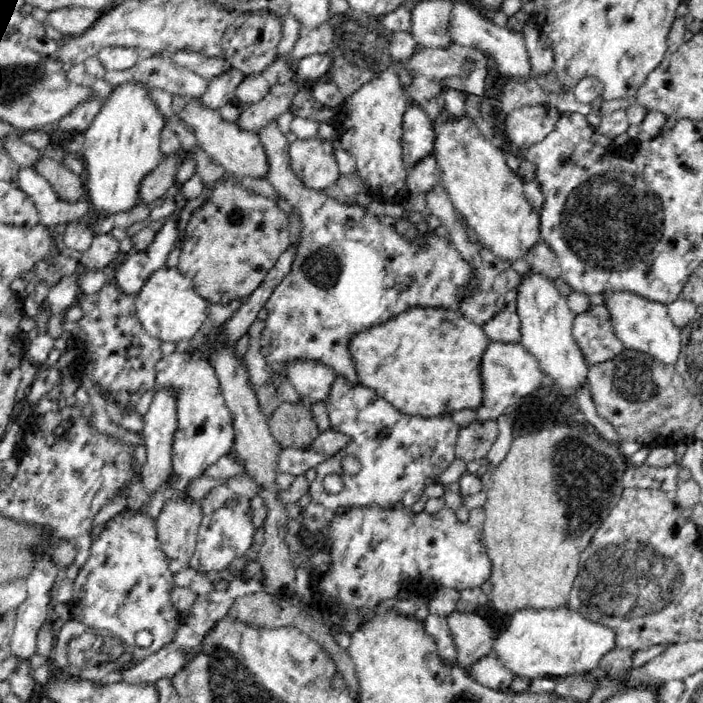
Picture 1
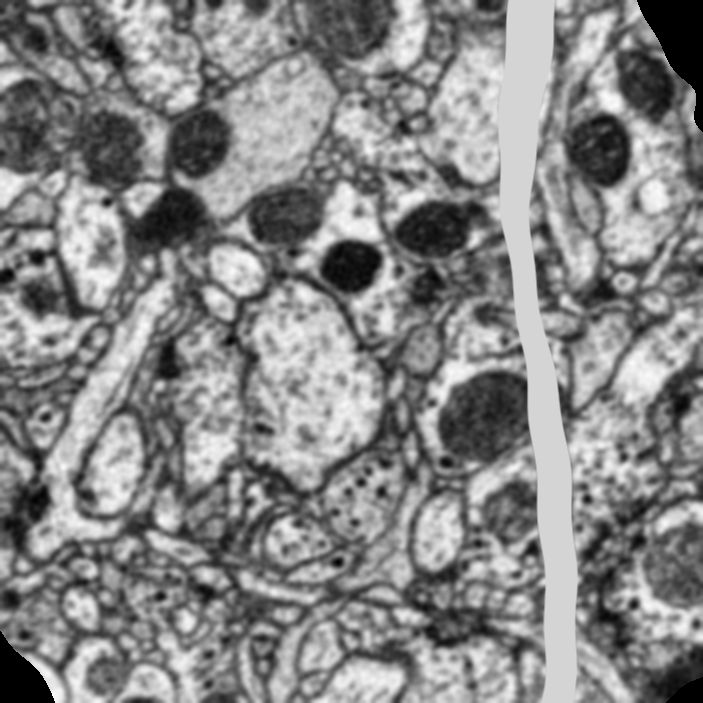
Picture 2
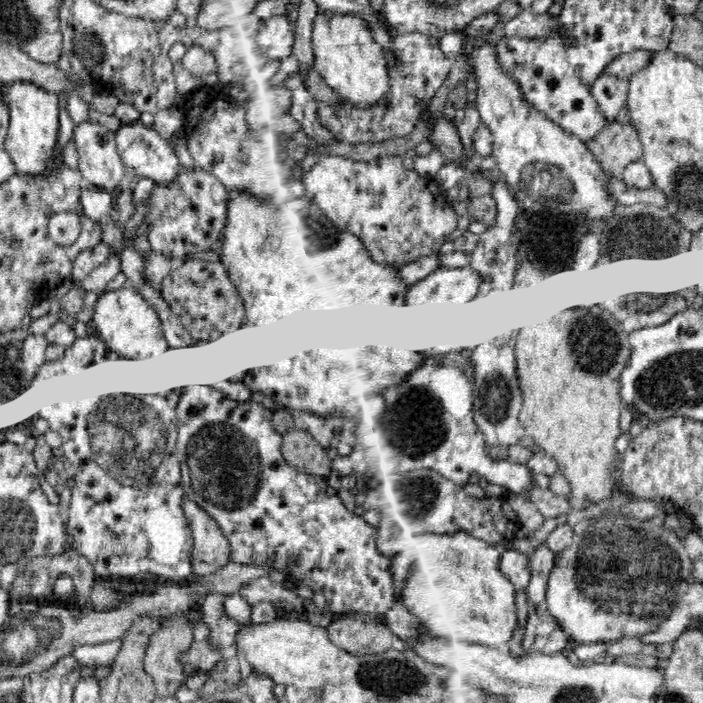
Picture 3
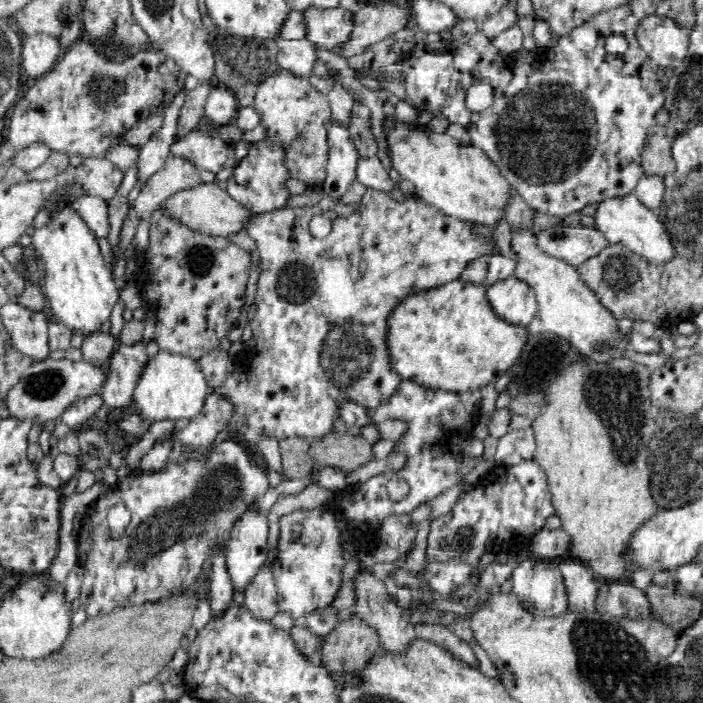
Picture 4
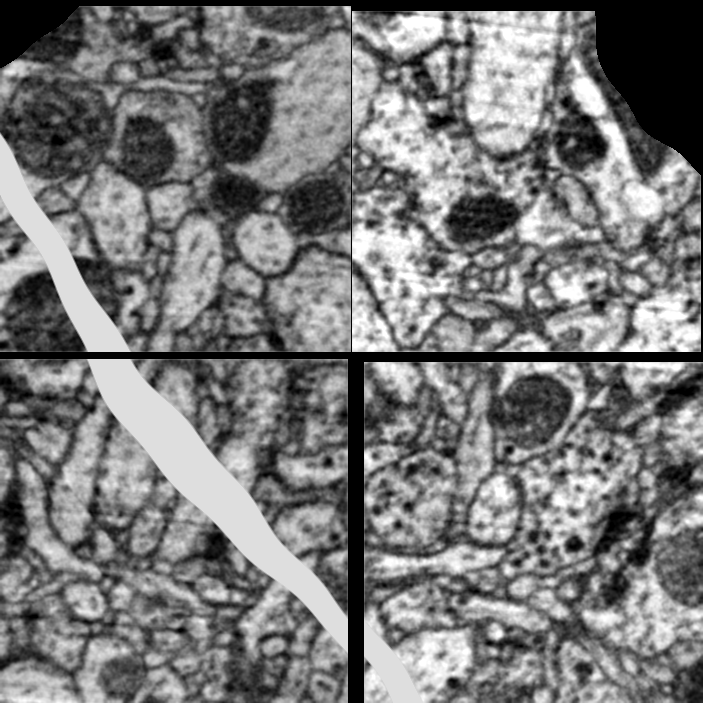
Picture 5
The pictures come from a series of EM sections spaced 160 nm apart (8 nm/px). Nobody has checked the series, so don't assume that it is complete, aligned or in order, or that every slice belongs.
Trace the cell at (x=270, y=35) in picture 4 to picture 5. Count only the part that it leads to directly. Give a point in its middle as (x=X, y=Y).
(x=111, y=671)

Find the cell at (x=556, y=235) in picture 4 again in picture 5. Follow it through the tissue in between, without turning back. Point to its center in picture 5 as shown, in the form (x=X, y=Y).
(x=168, y=203)

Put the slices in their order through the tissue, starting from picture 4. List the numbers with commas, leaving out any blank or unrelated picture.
4, 1, 5, 2, 3

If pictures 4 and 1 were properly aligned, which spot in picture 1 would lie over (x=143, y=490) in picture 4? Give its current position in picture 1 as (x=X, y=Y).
(x=107, y=404)

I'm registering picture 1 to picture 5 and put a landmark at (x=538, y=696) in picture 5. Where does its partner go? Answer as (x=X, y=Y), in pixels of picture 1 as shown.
(x=19, y=168)

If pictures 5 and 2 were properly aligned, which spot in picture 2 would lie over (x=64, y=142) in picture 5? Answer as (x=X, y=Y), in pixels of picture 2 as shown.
(x=38, y=144)

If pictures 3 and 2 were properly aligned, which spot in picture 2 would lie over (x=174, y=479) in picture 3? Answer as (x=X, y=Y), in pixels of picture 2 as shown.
(x=521, y=450)

